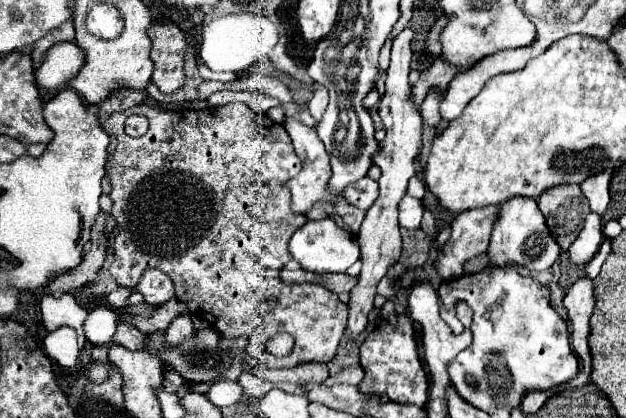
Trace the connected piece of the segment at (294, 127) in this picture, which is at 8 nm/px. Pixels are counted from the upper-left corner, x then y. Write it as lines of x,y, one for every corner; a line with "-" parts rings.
284,117
282,119
282,125
286,129
286,133
290,135
292,139
292,145
294,145
294,153
300,157
302,161
302,171
300,175
296,175
288,187
292,191
292,213
306,213
316,201
328,201
332,203
334,201
334,195
328,195
328,179
332,175
332,169
330,169
330,157
324,149
324,143
318,139
316,131
314,129
308,129
306,125
302,125
298,119
294,117

